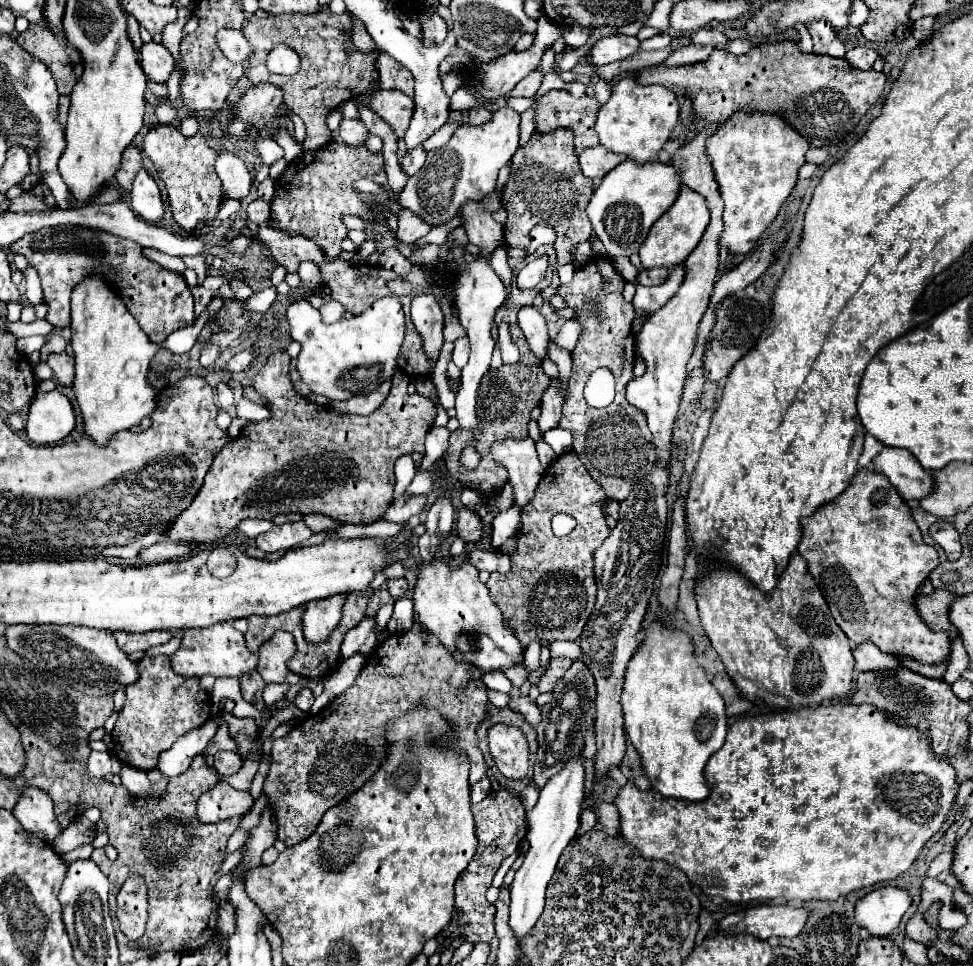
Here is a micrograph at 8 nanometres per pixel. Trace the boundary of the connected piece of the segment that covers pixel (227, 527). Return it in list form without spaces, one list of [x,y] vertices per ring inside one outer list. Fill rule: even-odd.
[[[274,352],[268,356],[264,368],[254,376],[252,386],[268,400],[272,412],[270,420],[250,422],[240,436],[220,450],[210,466],[202,488],[198,490],[186,512],[170,524],[166,540],[194,544],[194,546],[218,546],[226,536],[232,536],[238,524],[246,518],[272,520],[278,514],[324,514],[346,524],[372,524],[384,516],[392,502],[394,490],[394,462],[412,452],[424,452],[424,436],[434,424],[436,408],[430,398],[420,394],[408,394],[410,376],[396,372],[392,376],[392,388],[382,406],[368,416],[340,416],[326,406],[308,402],[294,392],[290,376],[290,356],[286,352]]]

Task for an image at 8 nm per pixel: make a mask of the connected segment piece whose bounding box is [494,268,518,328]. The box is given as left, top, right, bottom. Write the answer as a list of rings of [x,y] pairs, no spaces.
[[[515,268],[512,269],[513,278],[512,278],[512,292],[510,293],[510,298],[508,298],[504,304],[506,306],[501,306],[497,310],[494,317],[494,324],[498,328],[502,321],[507,322],[509,325],[517,322],[517,296],[518,288],[516,287],[516,277],[515,277]]]

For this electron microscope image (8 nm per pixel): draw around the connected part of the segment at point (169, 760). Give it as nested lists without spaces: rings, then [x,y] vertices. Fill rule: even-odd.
[[[210,718],[200,728],[194,728],[188,734],[184,734],[170,750],[160,754],[158,770],[168,778],[174,778],[174,776],[180,776],[182,772],[186,772],[192,758],[204,752],[206,744],[212,740],[212,736],[218,732],[218,728],[220,728],[220,724],[214,718]]]

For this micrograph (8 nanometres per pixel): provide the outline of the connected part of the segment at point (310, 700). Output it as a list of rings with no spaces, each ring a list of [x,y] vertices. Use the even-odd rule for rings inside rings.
[[[302,688],[302,690],[296,694],[294,704],[296,704],[296,708],[298,708],[298,710],[308,712],[308,710],[310,710],[310,706],[314,704],[314,694],[312,694],[312,690],[310,690],[310,688]]]

